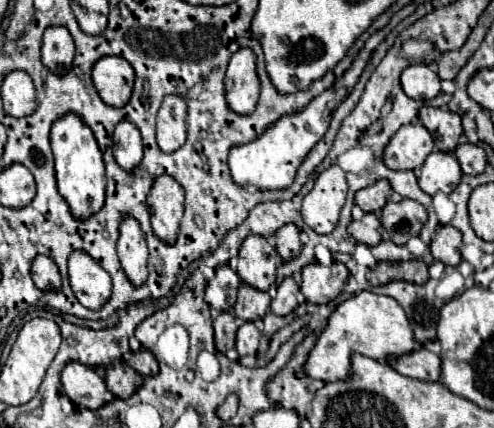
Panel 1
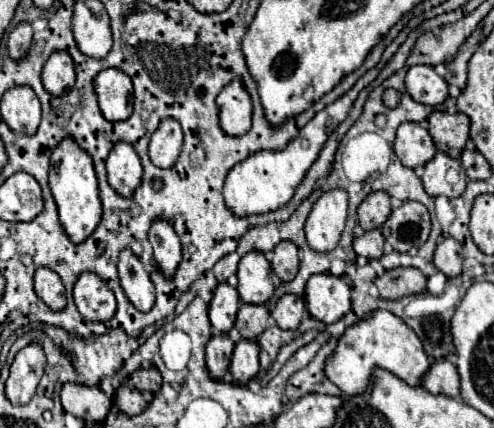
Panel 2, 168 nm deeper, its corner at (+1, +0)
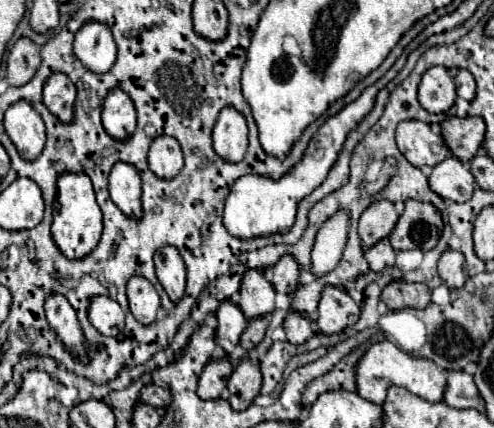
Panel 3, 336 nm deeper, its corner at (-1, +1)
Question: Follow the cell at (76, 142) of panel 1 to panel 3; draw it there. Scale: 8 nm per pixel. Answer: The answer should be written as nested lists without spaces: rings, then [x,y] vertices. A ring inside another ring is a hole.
[[[83,173],[61,175],[57,181],[57,203],[59,205],[55,205],[53,225],[51,225],[51,235],[57,249],[67,259],[81,259],[89,255],[101,239],[101,209],[97,207],[91,179]]]

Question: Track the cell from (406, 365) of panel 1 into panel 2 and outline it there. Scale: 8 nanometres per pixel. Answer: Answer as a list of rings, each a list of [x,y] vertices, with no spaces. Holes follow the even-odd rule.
[[[437,360],[421,378],[421,386],[431,394],[459,396],[459,374],[457,368],[447,360]]]

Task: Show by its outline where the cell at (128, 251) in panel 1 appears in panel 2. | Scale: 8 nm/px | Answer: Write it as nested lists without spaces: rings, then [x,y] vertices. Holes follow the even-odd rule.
[[[125,248],[119,254],[119,280],[127,294],[127,298],[133,302],[135,308],[147,312],[151,310],[155,302],[155,288],[149,278],[149,272],[137,254],[133,250]]]

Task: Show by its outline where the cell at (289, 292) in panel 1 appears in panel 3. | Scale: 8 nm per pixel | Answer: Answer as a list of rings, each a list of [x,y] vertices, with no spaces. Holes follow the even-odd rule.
[[[293,311],[293,313],[285,319],[283,329],[285,329],[285,333],[287,333],[287,341],[293,343],[293,345],[303,345],[303,343],[313,335],[309,315],[307,315],[307,313],[299,313],[299,311]]]

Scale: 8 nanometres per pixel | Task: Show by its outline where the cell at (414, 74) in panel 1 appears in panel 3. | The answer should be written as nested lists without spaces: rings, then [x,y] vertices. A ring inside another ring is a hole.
[[[431,67],[419,85],[419,103],[429,113],[445,113],[455,103],[455,83],[445,67]]]

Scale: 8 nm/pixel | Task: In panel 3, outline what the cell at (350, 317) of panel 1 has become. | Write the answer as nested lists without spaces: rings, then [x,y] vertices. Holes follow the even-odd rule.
[[[381,341],[381,343],[371,345],[369,351],[365,353],[365,357],[357,365],[357,393],[367,401],[383,405],[383,401],[387,397],[387,389],[391,385],[397,385],[397,387],[403,387],[417,397],[431,401],[431,403],[439,403],[439,401],[443,401],[443,393],[445,393],[445,387],[447,387],[445,375],[447,373],[441,371],[433,361],[417,359],[417,357],[401,351],[393,343]]]

